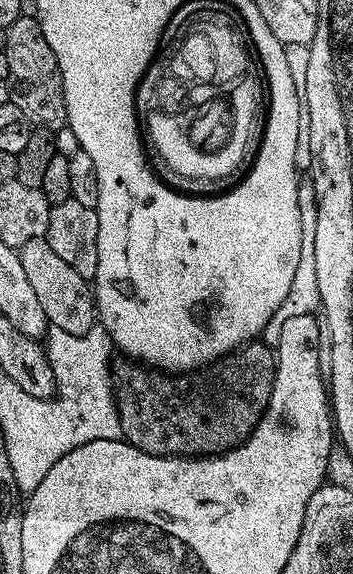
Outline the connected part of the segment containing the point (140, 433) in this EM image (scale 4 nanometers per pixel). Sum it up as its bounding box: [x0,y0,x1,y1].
[110,341,276,457]

